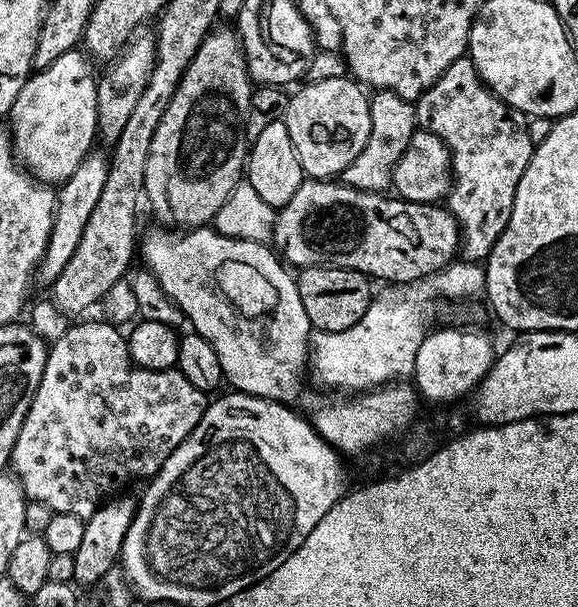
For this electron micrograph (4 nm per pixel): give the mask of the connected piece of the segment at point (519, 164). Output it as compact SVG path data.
M463 57L452 61L452 65L448 65L438 80L416 100L416 123L421 130L436 133L436 137L448 145L452 172L448 210L458 222L460 255L465 262L481 264L492 253L500 233L504 233L508 217L512 217L516 185L520 185L520 177L524 177L524 169L528 169L528 161L534 152L535 145L529 140L528 117L493 95L476 73L476 65L472 65L469 57Z

